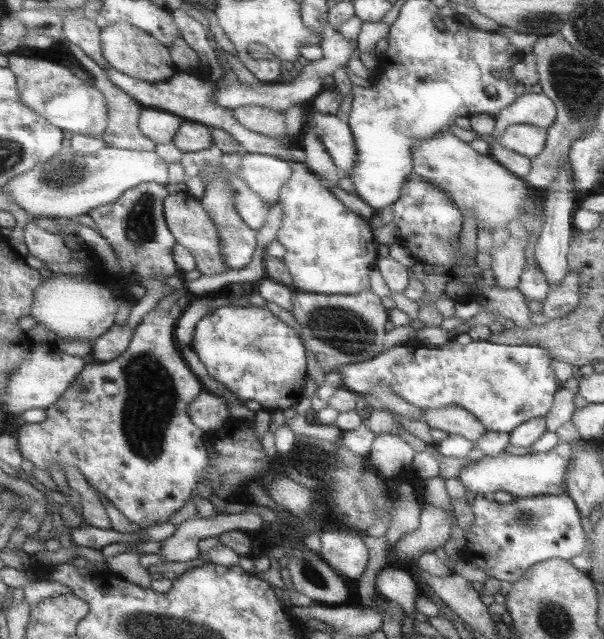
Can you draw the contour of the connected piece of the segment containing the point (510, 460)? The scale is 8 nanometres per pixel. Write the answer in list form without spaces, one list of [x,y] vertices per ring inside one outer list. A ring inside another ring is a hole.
[[[561,442],[545,452],[531,452],[525,455],[510,455],[499,452],[495,456],[483,456],[477,462],[461,468],[456,478],[465,492],[475,496],[490,497],[495,491],[504,491],[514,497],[536,497],[537,495],[558,495],[564,493],[565,472],[573,448]]]

